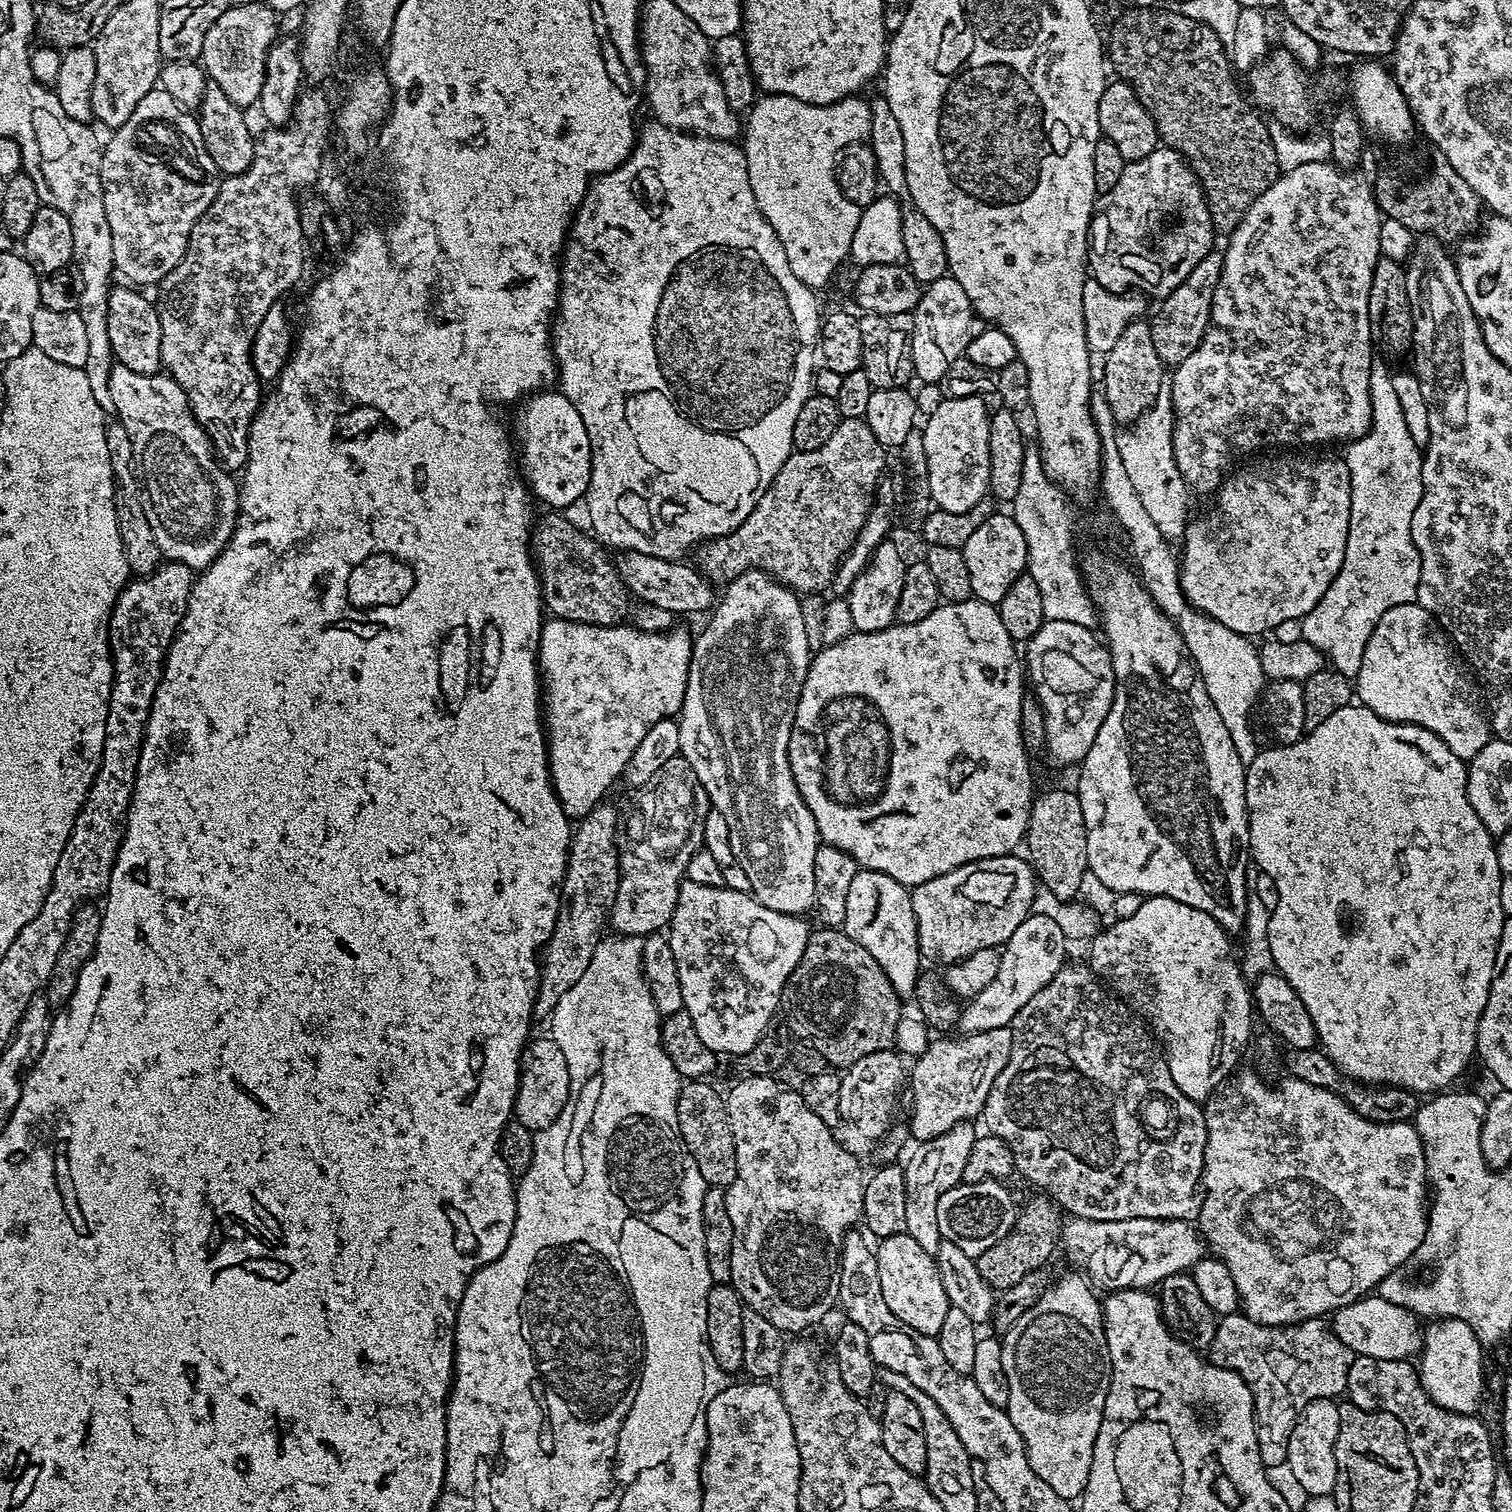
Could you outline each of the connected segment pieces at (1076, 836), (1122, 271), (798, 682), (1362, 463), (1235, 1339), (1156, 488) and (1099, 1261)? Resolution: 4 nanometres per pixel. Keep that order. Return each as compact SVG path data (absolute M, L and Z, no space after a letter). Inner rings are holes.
M1054 788L1033 799L1024 846L1039 883L1058 899L1073 901L1088 872L1085 818L1081 800L1073 789Z
M1158 146L1150 154L1146 154L1146 158L1125 163L1122 178L1118 178L1114 190L1103 193L1102 200L1103 204L1105 200L1104 209L1102 209L1102 204L1099 210L1093 211L1092 226L1088 230L1088 266L1091 279L1096 280L1102 286L1106 286L1106 290L1125 294L1147 294L1149 297L1152 295L1157 296L1157 298L1169 296L1174 290L1178 290L1178 286L1182 286L1182 282L1186 282L1186 278L1198 266L1198 262L1202 262L1209 252L1213 251L1212 239L1217 239L1218 233L1212 223L1212 209L1208 206L1208 198L1204 195L1204 188L1200 184L1200 179L1196 177L1194 170L1188 165L1181 152Z
M750 568L738 579L728 581L723 592L724 597L721 600L719 597L714 611L707 617L707 619L709 618L708 625L701 630L700 636L698 632L692 645L692 667L688 674L688 682L684 686L684 701L678 713L679 755L684 756L686 762L690 762L690 766L694 766L694 774L698 774L698 782L702 782L711 807L720 812L722 818L726 818L726 826L730 830L730 850L734 850L734 858L738 858L738 866L742 866L742 870L746 870L746 878L750 878L751 895L755 896L758 902L762 902L762 906L766 906L770 910L798 916L807 913L807 908L811 909L815 902L814 856L818 845L814 814L810 814L802 794L798 794L798 786L794 782L794 774L790 770L790 758L788 757L792 719L796 713L796 703L800 697L802 682L808 673L810 663L810 649L805 623L802 620L801 597L791 588L773 580L771 576L758 568Z
M1380 363L1373 365L1371 372L1372 425L1368 433L1364 436L1359 436L1357 440L1351 441L1345 447L1348 449L1342 452L1342 458L1350 470L1350 486L1352 487L1352 493L1350 494L1350 526L1348 527L1348 541L1346 542L1344 561L1340 567L1340 573L1334 578L1334 582L1326 590L1324 597L1300 620L1302 634L1304 635L1303 640L1310 642L1318 651L1323 652L1327 663L1335 668L1337 672L1349 678L1355 678L1358 674L1358 670L1362 666L1362 654L1366 650L1378 622L1386 614L1386 610L1390 610L1394 606L1417 603L1416 595L1420 585L1420 555L1412 541L1412 523L1414 522L1414 512L1418 510L1418 504L1424 494L1424 483L1422 482L1424 457L1421 445L1416 444L1414 438L1410 438L1410 429L1406 426L1406 414L1402 414L1402 405L1398 399L1397 390L1394 388L1392 377L1391 371L1388 372L1384 365Z
M1239 1311L1231 1312L1216 1325L1214 1342L1210 1349L1212 1363L1220 1368L1236 1372L1246 1382L1252 1395L1256 1433L1258 1434L1258 1450L1262 1454L1264 1467L1275 1470L1288 1462L1288 1443L1294 1430L1296 1420L1302 1410L1312 1400L1336 1398L1348 1387L1348 1366L1350 1353L1348 1347L1337 1336L1324 1328L1319 1319L1305 1320L1293 1327L1268 1327L1252 1321Z
M1161 398L1140 416L1135 423L1127 425L1124 432L1116 440L1118 463L1126 466L1126 474L1130 483L1138 494L1142 507L1150 513L1154 526L1162 530L1162 534L1169 542L1180 542L1184 539L1190 523L1188 516L1188 492L1190 485L1180 473L1174 450L1174 432L1176 418L1172 401ZM1177 540L1177 541L1176 541Z
M1069 1217L1061 1225L1058 1238L1061 1249L1064 1248L1069 1258L1082 1268L1085 1279L1103 1290L1151 1289L1174 1273L1194 1268L1206 1254L1202 1236L1189 1221L1184 1220Z

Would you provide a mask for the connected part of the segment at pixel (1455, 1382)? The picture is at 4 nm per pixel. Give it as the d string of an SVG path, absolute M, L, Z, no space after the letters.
M1445 1319L1429 1324L1432 1325L1423 1329L1424 1347L1418 1353L1418 1375L1425 1394L1445 1412L1475 1413L1484 1396L1485 1349L1480 1339L1470 1326L1458 1320Z

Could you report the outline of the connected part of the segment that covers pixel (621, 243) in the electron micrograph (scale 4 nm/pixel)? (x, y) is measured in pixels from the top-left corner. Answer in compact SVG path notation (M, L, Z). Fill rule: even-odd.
M651 122L639 129L636 144L632 152L617 165L612 172L603 172L595 177L588 185L588 192L582 198L580 207L570 225L570 231L562 247L562 255L558 260L559 291L558 307L554 313L554 319L550 324L550 343L552 354L556 357L556 370L558 373L558 388L566 398L578 410L582 422L586 425L586 434L590 434L590 446L592 447L592 469L590 470L590 482L588 491L583 497L582 504L588 507L588 520L592 523L591 535L595 536L601 544L609 549L627 550L640 554L650 554L654 558L666 558L667 560L680 560L683 552L693 544L699 545L705 540L712 540L716 536L724 536L739 526L754 510L754 506L766 494L768 487L772 485L772 479L782 470L786 458L792 455L792 439L794 438L794 422L798 419L798 410L813 395L814 365L818 360L817 344L820 338L820 326L822 323L822 311L816 305L817 293L808 288L802 282L798 282L794 270L790 270L790 262L786 262L786 250L782 250L782 242L778 242L778 234L774 234L774 226L766 222L762 210L758 210L758 202L754 198L754 190L750 190L750 174L746 170L746 158L743 147L739 143L730 140L715 140L709 136L698 136L690 132L682 132L675 128L665 128L659 122Z

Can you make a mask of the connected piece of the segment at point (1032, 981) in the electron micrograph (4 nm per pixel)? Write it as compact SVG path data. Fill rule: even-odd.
M1030 915L1010 934L1010 938L999 949L1000 961L998 962L998 974L971 1000L967 1001L960 1009L960 1022L958 1025L961 1033L985 1032L986 1030L998 1030L1011 1025L1013 1018L1058 974L1058 970L1065 967L1064 947L1066 941L1062 929L1046 916Z

